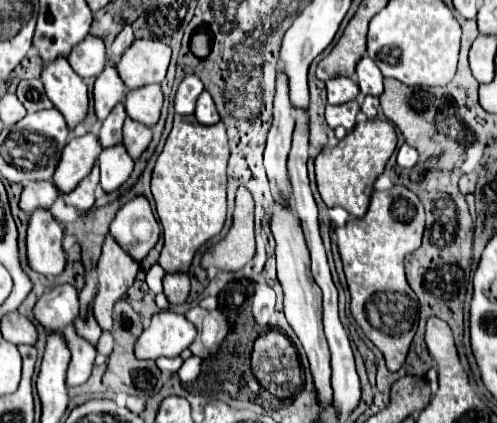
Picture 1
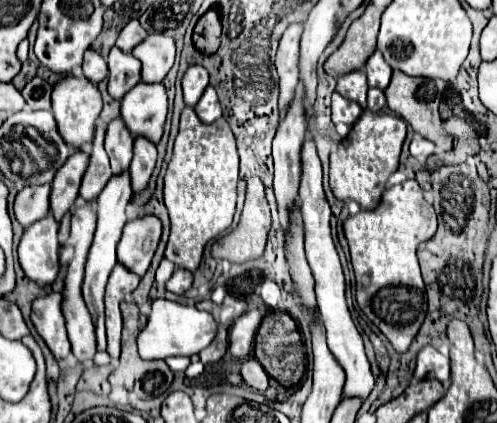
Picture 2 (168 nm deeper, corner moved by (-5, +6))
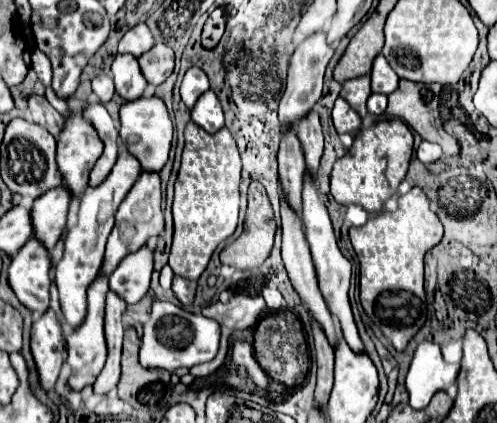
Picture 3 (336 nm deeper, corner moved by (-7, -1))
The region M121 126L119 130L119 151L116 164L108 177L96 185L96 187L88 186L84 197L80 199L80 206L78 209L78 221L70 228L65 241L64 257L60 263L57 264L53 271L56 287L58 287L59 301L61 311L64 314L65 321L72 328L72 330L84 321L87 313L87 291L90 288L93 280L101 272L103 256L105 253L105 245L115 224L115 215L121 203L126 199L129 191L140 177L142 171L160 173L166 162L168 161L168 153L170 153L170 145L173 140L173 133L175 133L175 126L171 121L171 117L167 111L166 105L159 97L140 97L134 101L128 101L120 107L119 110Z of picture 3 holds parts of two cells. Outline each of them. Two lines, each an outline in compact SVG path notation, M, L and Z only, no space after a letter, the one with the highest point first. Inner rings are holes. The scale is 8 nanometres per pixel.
M142 96L140 99L124 103L120 107L119 115L122 124L119 130L120 143L139 161L142 171L160 173L168 161L168 153L175 133L175 126L164 101L155 96Z
M119 144L118 158L108 177L96 185L88 186L84 197L80 199L78 221L70 228L65 241L64 257L53 271L58 287L61 311L72 330L84 321L87 313L87 291L93 280L101 272L105 245L115 224L115 215L121 203L140 177L142 168L123 144Z

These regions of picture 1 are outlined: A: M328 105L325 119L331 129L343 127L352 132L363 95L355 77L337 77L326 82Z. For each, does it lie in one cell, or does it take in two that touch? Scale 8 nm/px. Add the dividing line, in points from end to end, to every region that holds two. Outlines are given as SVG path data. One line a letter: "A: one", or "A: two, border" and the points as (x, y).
A: two, border (359, 100), (351, 99), (343, 103), (328, 104)

